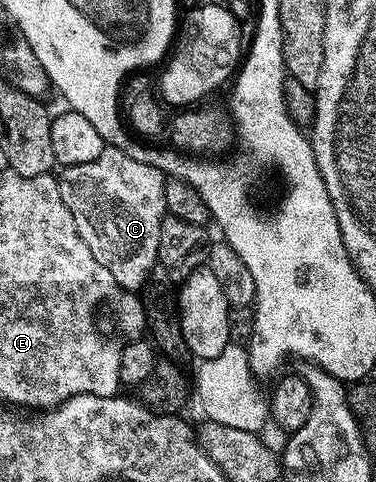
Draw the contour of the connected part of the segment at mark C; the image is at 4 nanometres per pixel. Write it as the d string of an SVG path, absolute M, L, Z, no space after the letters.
M106 145L103 152L91 164L66 166L56 175L59 184L59 196L63 196L63 204L75 216L75 228L79 228L79 236L83 236L83 244L91 248L91 256L115 276L117 283L124 290L140 291L148 279L154 266L158 265L159 228L167 213L165 209L165 183L167 176L159 168L151 164L143 164L143 160L135 160L127 156L119 148Z

